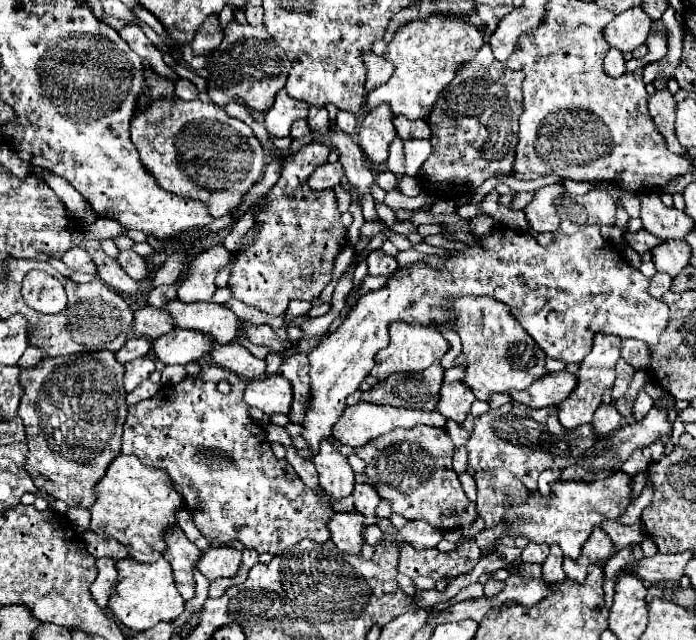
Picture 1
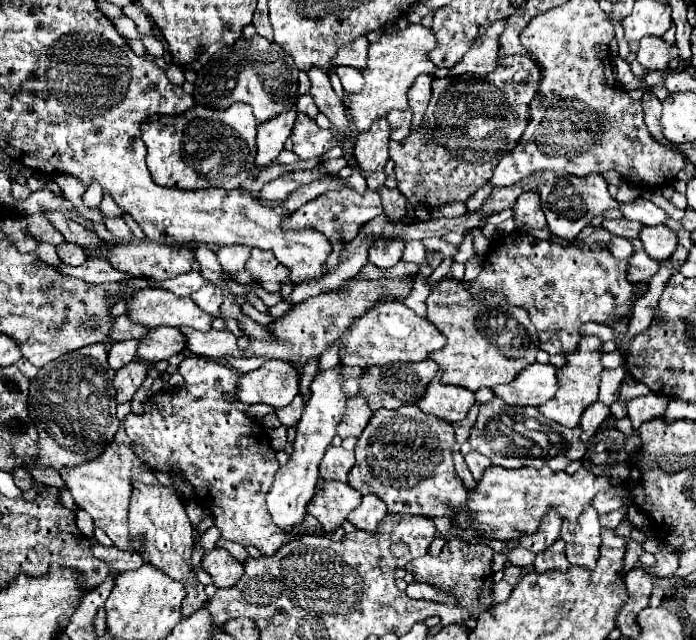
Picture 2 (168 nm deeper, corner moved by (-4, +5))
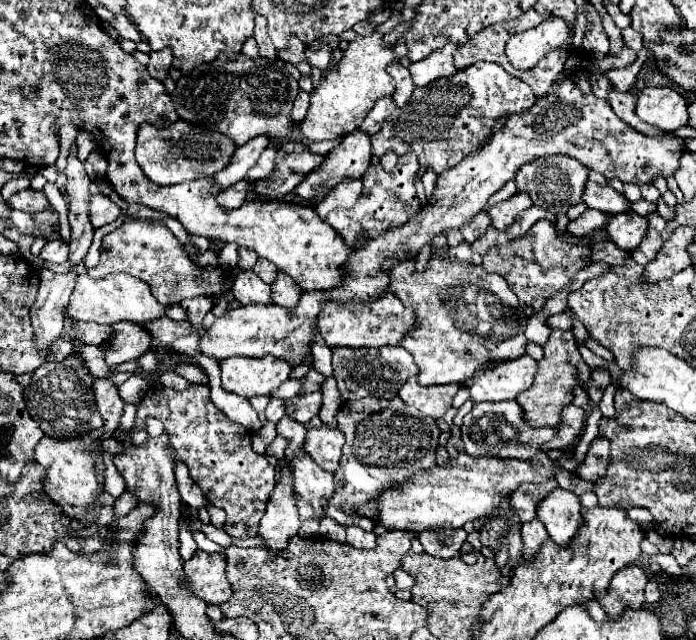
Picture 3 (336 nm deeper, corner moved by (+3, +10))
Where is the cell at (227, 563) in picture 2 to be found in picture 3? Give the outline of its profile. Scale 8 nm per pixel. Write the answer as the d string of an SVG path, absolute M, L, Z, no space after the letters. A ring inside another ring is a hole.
M201 549L185 563L185 581L207 603L223 603L231 597L227 581L227 557L223 553L205 553Z

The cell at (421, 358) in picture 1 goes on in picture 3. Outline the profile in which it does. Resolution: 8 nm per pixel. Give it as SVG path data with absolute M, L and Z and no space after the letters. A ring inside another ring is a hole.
M385 293L381 299L375 303L323 303L321 305L321 315L319 315L319 333L325 339L327 347L375 347L381 349L385 345L401 345L405 339L405 333L413 329L415 325L415 313L405 307L397 295Z

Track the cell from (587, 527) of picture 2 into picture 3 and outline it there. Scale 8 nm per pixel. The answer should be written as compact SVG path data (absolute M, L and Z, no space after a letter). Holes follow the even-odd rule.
M555 489L549 493L549 497L545 497L545 501L537 507L537 517L545 525L549 537L565 549L583 525L579 497L565 489Z

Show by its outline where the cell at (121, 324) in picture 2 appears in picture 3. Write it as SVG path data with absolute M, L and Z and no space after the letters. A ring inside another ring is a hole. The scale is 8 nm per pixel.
M75 323L75 333L81 335L83 343L95 343L95 345L105 345L109 337L113 337L113 327L111 325L101 325L101 323Z

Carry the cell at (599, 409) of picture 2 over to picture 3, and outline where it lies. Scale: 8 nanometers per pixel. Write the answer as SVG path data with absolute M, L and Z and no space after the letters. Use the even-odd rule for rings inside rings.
M567 405L563 409L563 415L561 415L561 425L557 427L559 429L559 437L555 441L549 441L545 445L545 449L563 449L563 447L573 445L575 439L581 435L585 417L587 417L587 413L581 407Z

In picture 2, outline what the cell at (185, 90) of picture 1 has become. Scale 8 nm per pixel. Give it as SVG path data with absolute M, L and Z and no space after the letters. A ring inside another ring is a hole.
M170 64L168 68L166 68L166 78L172 82L172 84L178 84L178 86L182 86L184 84L184 72L182 72L182 68L180 66L176 66L176 64Z

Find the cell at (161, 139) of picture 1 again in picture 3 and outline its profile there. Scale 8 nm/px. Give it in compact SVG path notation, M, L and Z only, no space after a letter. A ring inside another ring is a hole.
M177 121L165 129L159 129L151 123L141 123L139 133L137 133L137 149L135 149L135 159L139 163L139 167L143 169L143 173L157 185L175 185L175 183L183 183L183 181L193 181L193 179L203 179L209 177L221 169L225 169L225 165L229 165L229 157L233 157L237 145L233 145L233 141L229 141L229 137L221 137L221 133L205 133L205 131L195 131L193 127L197 125L189 125L189 121Z

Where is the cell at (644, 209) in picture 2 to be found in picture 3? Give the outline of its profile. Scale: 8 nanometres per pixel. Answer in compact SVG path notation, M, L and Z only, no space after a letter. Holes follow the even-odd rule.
M587 183L587 189L585 189L585 195L583 195L583 203L591 209L597 209L597 211L603 211L603 213L611 213L611 215L617 215L617 213L629 213L631 211L631 201L615 191L613 187L609 185L597 185L597 183Z

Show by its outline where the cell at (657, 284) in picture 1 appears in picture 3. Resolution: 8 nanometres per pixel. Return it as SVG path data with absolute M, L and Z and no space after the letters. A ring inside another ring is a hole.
M605 241L603 245L599 245L599 243L593 245L593 261L607 261L609 265L625 265L629 255L631 253L619 249L611 241Z

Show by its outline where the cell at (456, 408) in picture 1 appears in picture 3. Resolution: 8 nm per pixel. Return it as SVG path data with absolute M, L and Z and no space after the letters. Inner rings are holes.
M409 377L409 381L399 389L399 397L407 405L417 407L423 415L439 419L447 413L447 409L451 409L451 401L457 391L459 391L459 385L423 387L419 385L417 377Z

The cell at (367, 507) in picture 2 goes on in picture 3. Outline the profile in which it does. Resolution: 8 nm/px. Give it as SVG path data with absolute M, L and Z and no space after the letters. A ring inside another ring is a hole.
M357 525L347 527L347 543L349 545L353 545L357 549L371 549L371 547L375 547L375 541L377 541L375 533L367 533Z

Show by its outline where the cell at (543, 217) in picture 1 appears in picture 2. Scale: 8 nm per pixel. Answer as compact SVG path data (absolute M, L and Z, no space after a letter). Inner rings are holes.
M522 194L514 206L514 222L518 228L544 228L546 218L542 212L542 202L536 198L536 194Z

